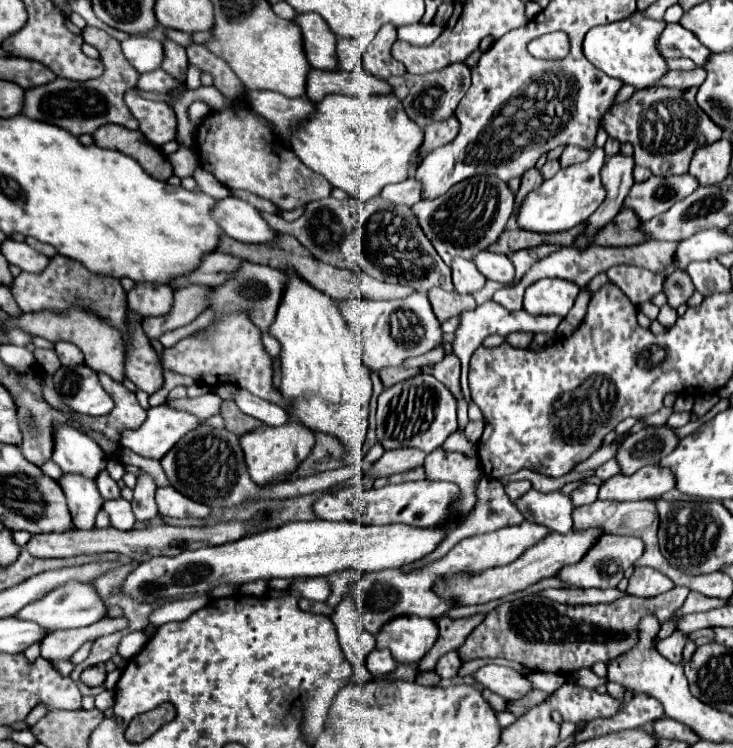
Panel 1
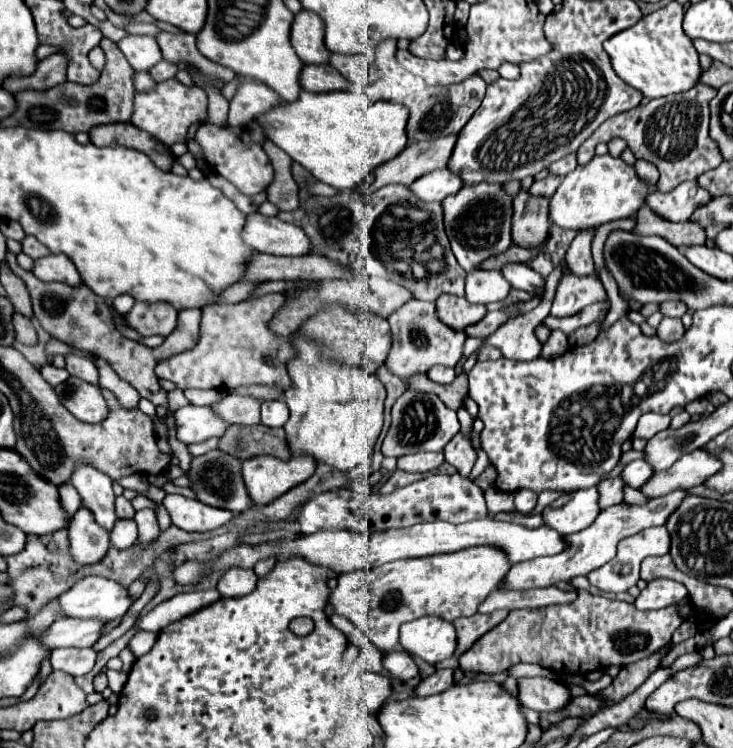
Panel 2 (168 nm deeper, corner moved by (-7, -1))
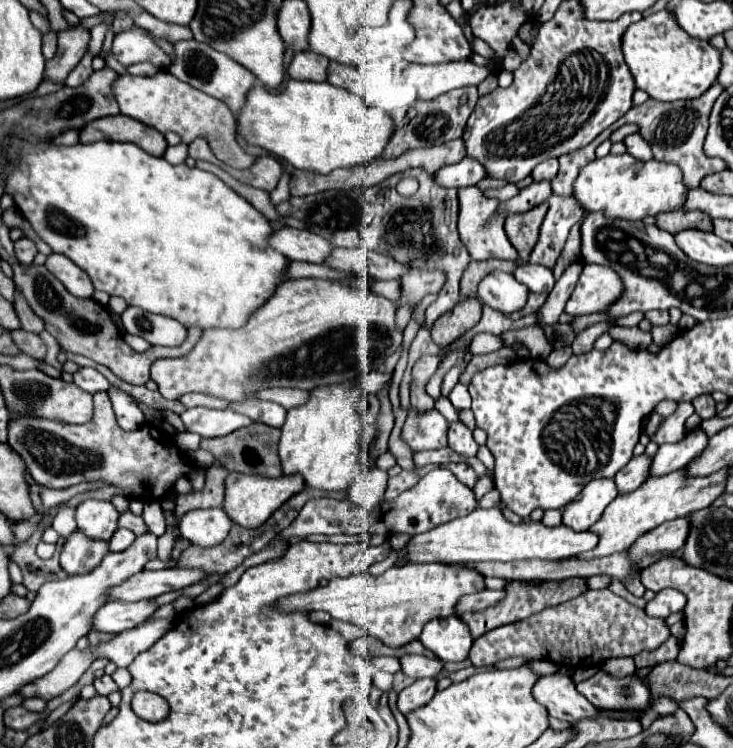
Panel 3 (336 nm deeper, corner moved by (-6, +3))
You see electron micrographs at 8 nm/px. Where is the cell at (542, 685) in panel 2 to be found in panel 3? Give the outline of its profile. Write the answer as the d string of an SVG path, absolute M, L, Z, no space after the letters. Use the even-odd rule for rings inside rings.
M562 673L542 675L532 689L532 697L546 707L550 717L568 721L570 725L584 717L596 717L598 713L598 709L576 691L572 677Z

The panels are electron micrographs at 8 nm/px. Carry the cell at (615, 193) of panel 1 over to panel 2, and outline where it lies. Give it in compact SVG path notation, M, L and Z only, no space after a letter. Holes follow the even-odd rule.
M579 231L579 235L573 239L569 251L567 251L567 267L571 269L571 275L583 277L583 275L591 275L595 271L593 259L591 259L591 239L593 239L593 231Z

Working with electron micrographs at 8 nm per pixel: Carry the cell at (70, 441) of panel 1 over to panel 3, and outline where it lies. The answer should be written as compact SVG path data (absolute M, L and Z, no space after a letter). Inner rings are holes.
M86 499L76 509L76 521L78 529L84 531L88 537L110 541L110 537L118 529L118 511L112 501Z

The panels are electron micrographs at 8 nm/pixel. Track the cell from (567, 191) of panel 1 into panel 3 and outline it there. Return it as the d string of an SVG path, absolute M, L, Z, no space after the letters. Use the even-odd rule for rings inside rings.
M606 155L588 163L576 177L572 185L572 197L582 205L586 213L602 211L604 217L642 221L644 217L654 217L662 211L674 211L682 205L686 197L686 187L682 183L682 173L676 165L662 161L642 163L632 155Z

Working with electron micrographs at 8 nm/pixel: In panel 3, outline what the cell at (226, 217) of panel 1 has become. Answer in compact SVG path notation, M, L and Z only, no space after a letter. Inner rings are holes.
M288 225L272 229L268 241L274 251L294 261L322 263L332 251L332 245L326 239L318 237L316 233L308 229L294 229Z

